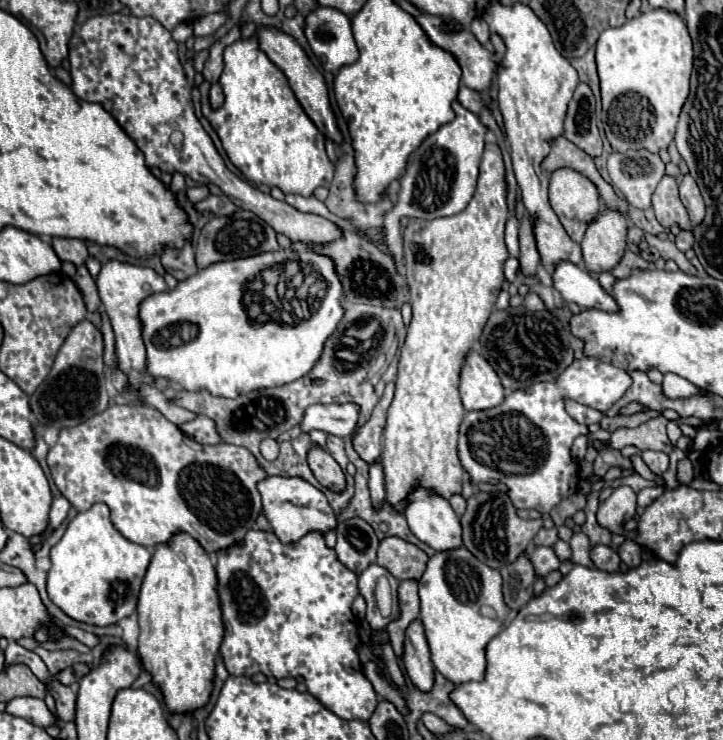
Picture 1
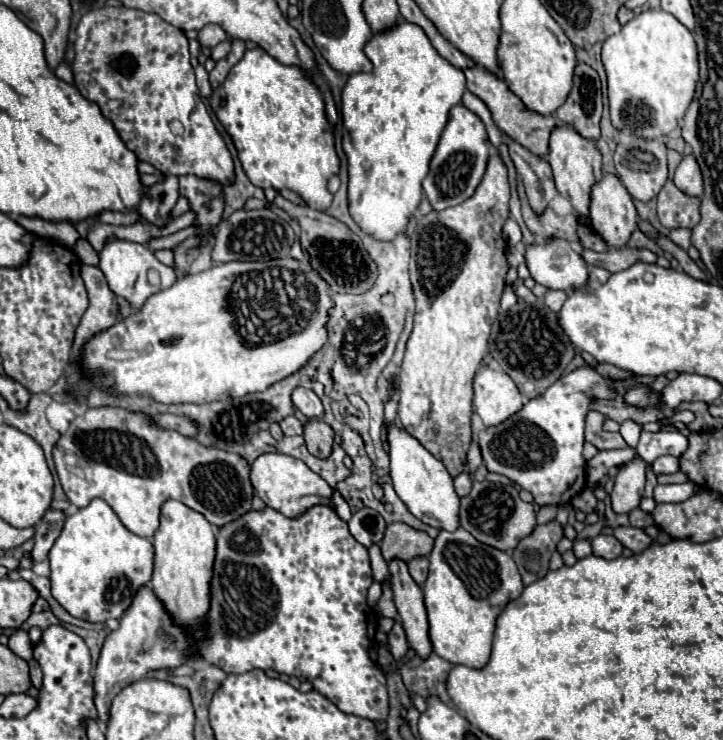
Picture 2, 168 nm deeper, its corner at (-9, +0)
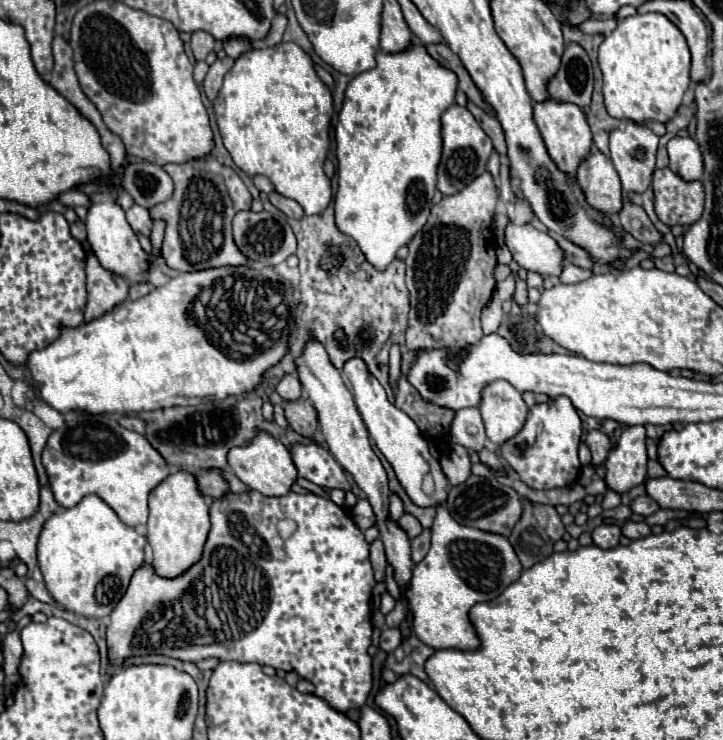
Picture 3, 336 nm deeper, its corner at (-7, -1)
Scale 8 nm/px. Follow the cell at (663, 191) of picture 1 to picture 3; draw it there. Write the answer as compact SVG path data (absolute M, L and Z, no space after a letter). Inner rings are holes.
M656 168L652 174L654 208L666 226L690 226L704 210L704 186L700 180L686 182L670 168Z

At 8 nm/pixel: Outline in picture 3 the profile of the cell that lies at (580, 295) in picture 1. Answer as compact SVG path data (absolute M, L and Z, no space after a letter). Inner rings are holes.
M508 222L506 246L514 260L526 270L534 270L542 276L558 276L562 270L562 250L558 250L558 244L550 234L534 228L532 224Z

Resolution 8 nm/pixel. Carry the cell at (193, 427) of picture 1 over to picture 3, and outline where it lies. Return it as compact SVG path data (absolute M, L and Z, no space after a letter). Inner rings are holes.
M120 416L118 424L124 426L124 428L128 428L128 430L134 430L138 434L142 434L142 430L146 428L146 424L140 418L136 418L136 416Z

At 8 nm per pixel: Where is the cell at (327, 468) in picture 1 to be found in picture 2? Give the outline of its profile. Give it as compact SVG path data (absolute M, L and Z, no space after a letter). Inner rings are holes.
M310 421L304 427L304 439L308 451L318 457L318 459L328 459L332 453L332 443L334 443L334 433L324 421Z

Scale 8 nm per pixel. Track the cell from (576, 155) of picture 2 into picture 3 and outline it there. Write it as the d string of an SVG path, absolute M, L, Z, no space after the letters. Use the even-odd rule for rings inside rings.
M546 98L544 102L534 104L534 122L540 128L548 154L558 164L558 168L574 174L574 170L578 170L578 162L582 162L586 154L590 154L590 146L592 146L592 132L588 128L584 110L572 102L560 102L554 98Z

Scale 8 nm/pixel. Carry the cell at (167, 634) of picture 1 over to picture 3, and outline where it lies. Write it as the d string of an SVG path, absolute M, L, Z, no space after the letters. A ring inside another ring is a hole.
M180 468L166 476L148 498L150 516L148 516L148 544L154 550L154 568L158 574L166 578L174 578L174 574L182 574L186 566L192 566L202 556L202 546L206 542L206 534L210 530L210 518L208 518L208 498L198 490L196 476Z

